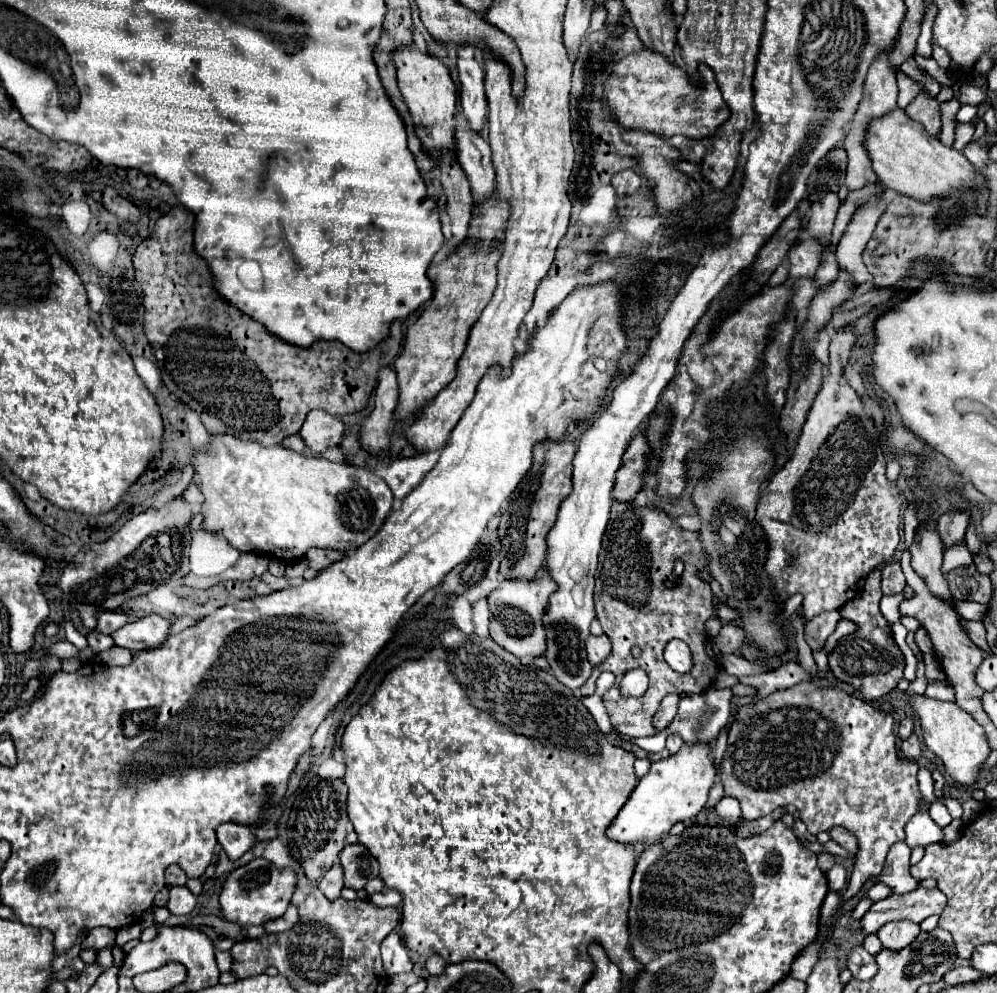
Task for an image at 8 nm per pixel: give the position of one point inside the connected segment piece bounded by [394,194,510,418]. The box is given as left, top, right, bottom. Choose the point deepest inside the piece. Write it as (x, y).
(464, 281)

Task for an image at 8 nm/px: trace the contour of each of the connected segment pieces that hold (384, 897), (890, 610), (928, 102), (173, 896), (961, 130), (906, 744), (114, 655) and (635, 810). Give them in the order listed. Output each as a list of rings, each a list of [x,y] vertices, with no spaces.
[[[382,888],[380,892],[372,894],[370,900],[378,906],[400,906],[402,904],[402,894],[398,890],[392,890],[392,888]]]
[[[896,594],[893,596],[883,596],[880,601],[880,611],[882,616],[890,622],[890,624],[894,624],[894,622],[898,622],[901,618],[901,614],[897,607],[898,599],[901,599],[901,594]]]
[[[920,92],[906,108],[906,114],[924,126],[924,130],[938,138],[942,124],[940,124],[940,102],[936,98],[928,98],[924,92]]]
[[[174,886],[174,888],[170,888],[170,902],[166,908],[174,916],[186,916],[194,910],[196,902],[198,902],[196,896],[186,886]]]
[[[956,122],[956,142],[954,142],[954,148],[956,148],[958,152],[962,152],[962,150],[966,148],[966,144],[970,142],[972,134],[974,134],[974,126],[972,126],[970,122],[968,122],[968,124]]]
[[[912,734],[902,742],[902,754],[904,758],[910,758],[910,760],[916,760],[920,756],[920,740],[916,734]]]
[[[112,646],[110,650],[100,654],[100,660],[108,666],[126,666],[132,662],[132,652],[130,650],[122,650],[118,646]]]
[[[702,742],[694,746],[682,744],[682,748],[674,756],[654,762],[650,772],[638,782],[630,800],[624,804],[618,818],[610,826],[608,836],[618,842],[632,842],[632,844],[640,840],[658,842],[668,836],[670,828],[678,820],[686,822],[690,818],[696,818],[706,804],[708,790],[712,788],[716,776],[716,768],[710,752],[712,752],[710,744],[702,744]]]

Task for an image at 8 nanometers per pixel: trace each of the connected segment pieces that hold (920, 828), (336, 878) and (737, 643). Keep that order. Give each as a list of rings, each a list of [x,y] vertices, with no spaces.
[[[924,800],[924,808],[918,810],[910,818],[910,822],[906,824],[906,844],[910,848],[928,846],[932,842],[942,842],[944,840],[942,828],[928,816],[928,806],[930,806],[930,802]]]
[[[334,862],[334,866],[326,872],[326,876],[320,880],[318,888],[326,894],[326,898],[340,898],[340,890],[344,888],[344,874],[340,862]]]
[[[726,624],[726,626],[722,626],[722,630],[714,638],[714,642],[716,642],[716,646],[720,648],[722,654],[732,654],[732,652],[742,648],[744,632],[738,626],[734,626],[734,624]]]

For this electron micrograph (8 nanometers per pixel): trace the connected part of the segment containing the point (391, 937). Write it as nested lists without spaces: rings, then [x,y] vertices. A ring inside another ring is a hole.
[[[390,932],[384,938],[380,950],[382,950],[382,960],[384,960],[384,970],[388,976],[412,972],[412,960],[410,960],[408,950],[398,932]]]

